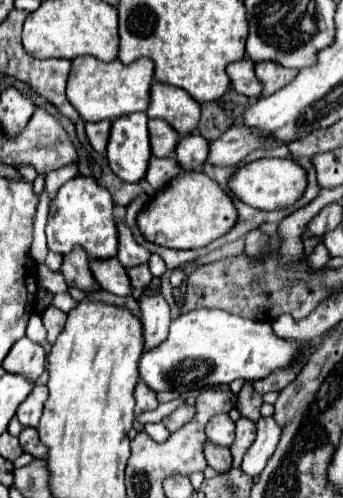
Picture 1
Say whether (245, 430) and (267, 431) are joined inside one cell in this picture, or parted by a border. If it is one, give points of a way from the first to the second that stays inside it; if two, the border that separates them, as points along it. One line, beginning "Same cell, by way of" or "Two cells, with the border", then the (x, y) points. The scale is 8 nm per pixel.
Two cells, with the border (241, 467), (242, 459), (244, 458), (246, 451), (252, 446), (252, 443), (256, 440), (256, 422)

